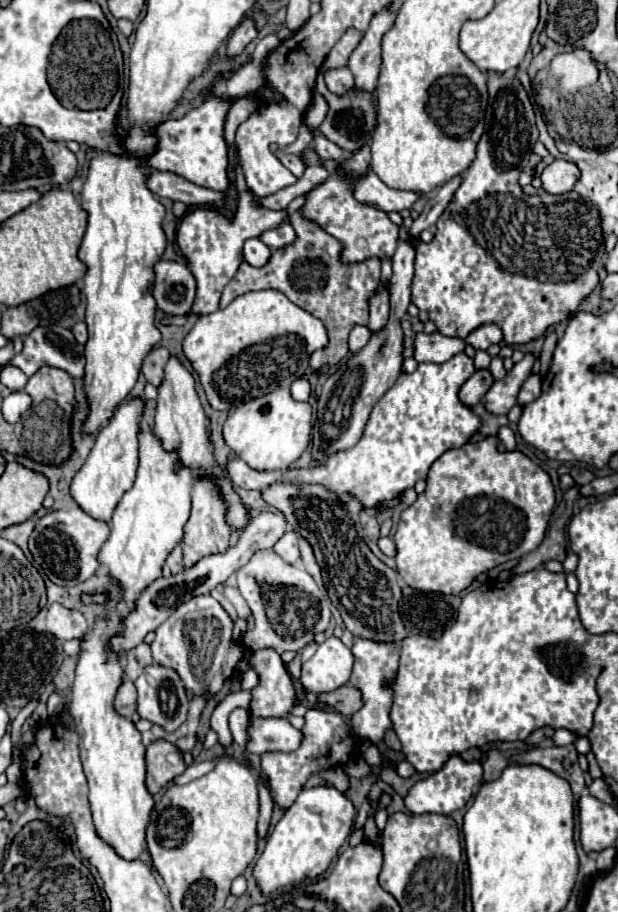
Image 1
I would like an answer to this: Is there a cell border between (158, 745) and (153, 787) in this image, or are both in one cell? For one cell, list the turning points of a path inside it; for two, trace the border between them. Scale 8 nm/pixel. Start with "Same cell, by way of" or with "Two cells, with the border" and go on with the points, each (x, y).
Same cell, by way of (151, 759), (152, 784)

